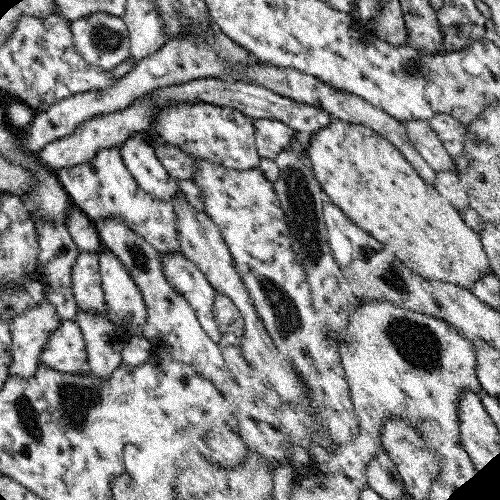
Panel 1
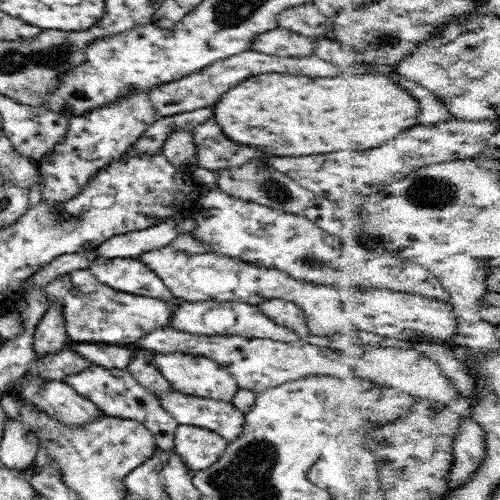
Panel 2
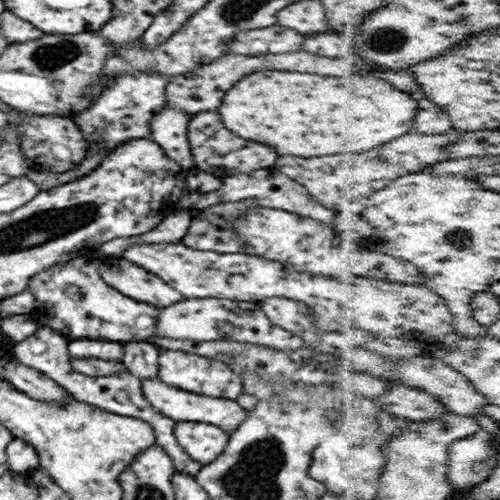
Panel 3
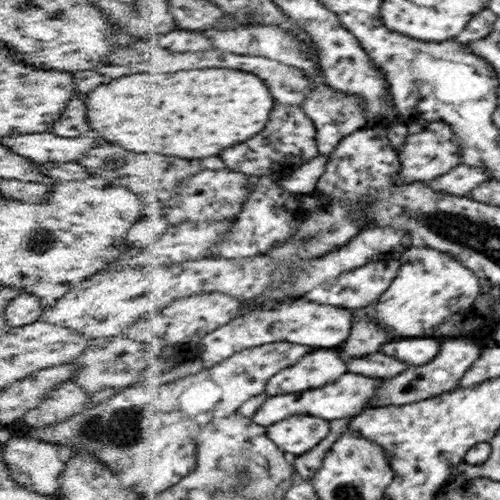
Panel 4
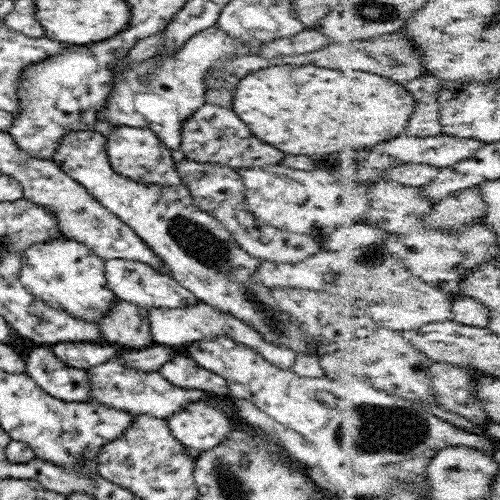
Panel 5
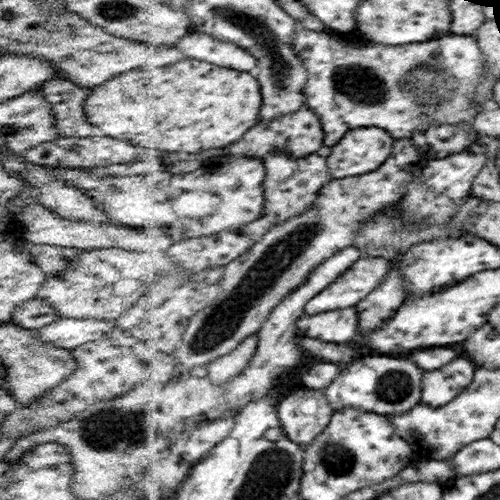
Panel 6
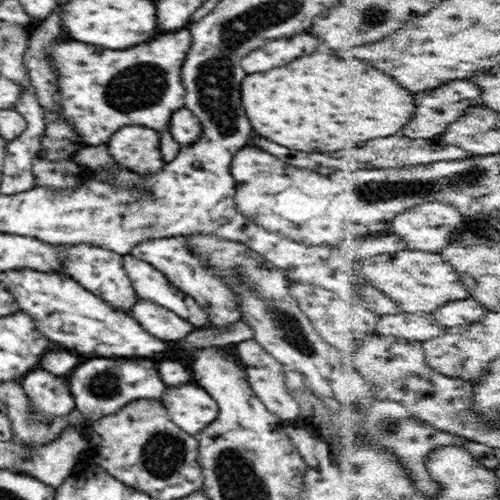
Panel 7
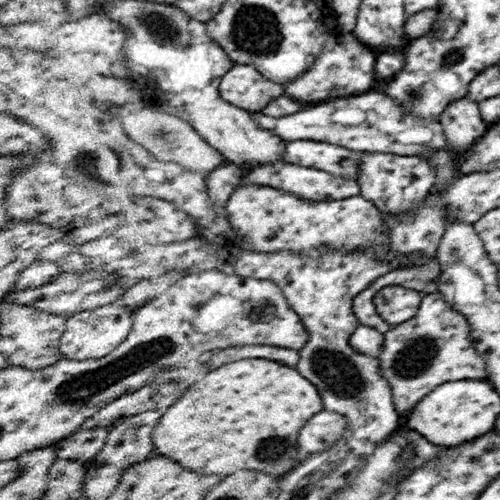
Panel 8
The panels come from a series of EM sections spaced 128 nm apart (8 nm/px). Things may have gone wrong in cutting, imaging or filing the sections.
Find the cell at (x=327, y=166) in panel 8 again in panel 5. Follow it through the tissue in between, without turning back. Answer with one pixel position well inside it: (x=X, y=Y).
(x=171, y=327)

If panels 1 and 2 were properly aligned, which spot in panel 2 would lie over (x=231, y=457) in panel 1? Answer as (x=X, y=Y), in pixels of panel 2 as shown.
(x=388, y=405)

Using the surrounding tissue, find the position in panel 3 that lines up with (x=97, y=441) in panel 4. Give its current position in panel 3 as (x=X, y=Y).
(x=402, y=441)

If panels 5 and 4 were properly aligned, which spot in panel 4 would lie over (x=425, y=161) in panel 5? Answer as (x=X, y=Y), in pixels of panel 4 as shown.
(x=74, y=161)

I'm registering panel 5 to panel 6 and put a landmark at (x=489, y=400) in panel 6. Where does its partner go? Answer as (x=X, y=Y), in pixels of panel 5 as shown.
(x=10, y=400)

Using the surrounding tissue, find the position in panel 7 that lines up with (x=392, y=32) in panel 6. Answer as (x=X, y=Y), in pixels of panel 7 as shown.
(x=107, y=32)

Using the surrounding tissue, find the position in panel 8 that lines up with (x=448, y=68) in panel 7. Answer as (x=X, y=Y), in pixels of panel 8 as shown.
(x=137, y=494)

